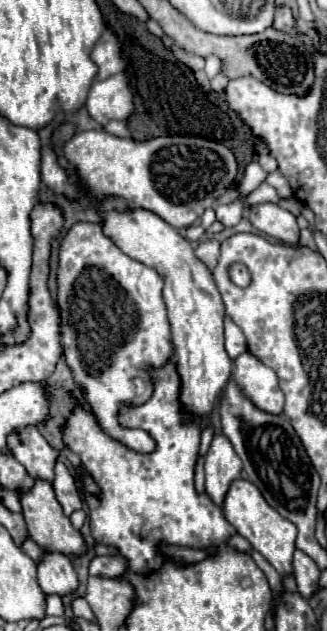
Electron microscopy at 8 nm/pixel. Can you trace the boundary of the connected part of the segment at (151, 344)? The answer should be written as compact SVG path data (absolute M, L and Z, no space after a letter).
M76 223L70 227L60 245L58 305L64 357L76 383L86 389L86 401L90 403L92 413L98 417L98 423L110 437L122 441L130 449L150 453L154 449L152 437L142 429L122 429L116 415L120 403L140 405L150 397L152 385L144 369L150 365L164 365L172 355L172 341L168 341L166 329L166 307L162 299L162 279L154 269L126 257L108 237L102 235L98 223Z

